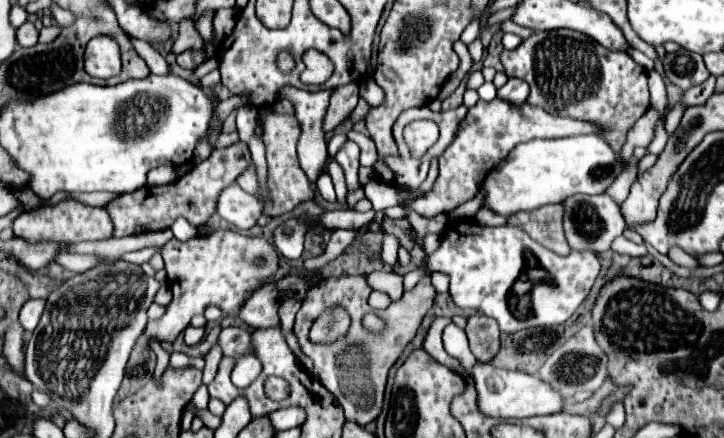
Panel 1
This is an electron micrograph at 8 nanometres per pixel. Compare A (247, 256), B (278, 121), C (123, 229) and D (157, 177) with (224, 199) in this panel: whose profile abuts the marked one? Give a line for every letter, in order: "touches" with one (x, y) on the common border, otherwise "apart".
A: touches (238, 229)
B: touches (251, 195)
C: touches (219, 194)
D: apart

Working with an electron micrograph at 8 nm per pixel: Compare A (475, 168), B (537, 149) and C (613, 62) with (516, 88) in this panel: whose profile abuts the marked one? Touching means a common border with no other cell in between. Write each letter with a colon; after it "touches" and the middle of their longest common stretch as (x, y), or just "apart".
A: touches (510, 101)
B: apart
C: touches (526, 82)

